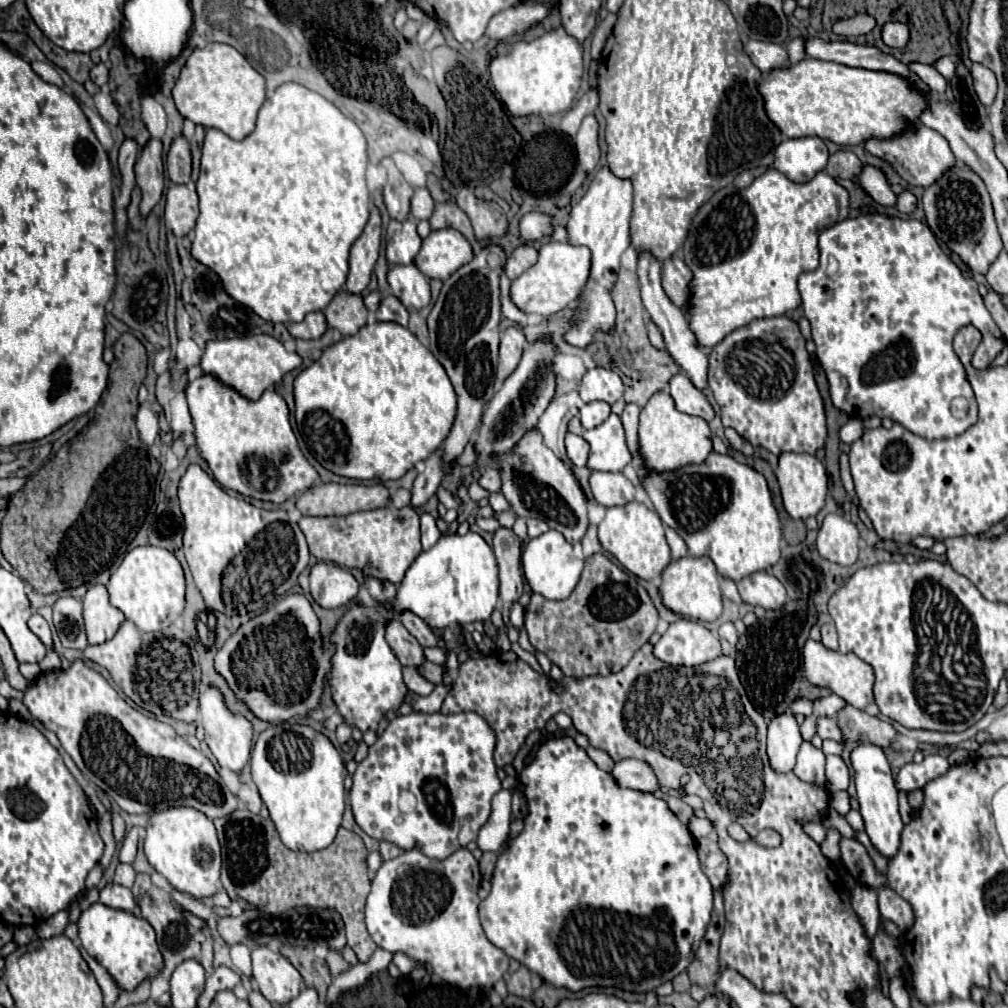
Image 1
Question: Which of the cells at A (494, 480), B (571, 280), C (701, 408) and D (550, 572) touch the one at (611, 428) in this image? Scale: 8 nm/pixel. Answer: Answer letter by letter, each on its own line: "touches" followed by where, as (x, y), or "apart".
A: apart
B: apart
C: apart
D: apart

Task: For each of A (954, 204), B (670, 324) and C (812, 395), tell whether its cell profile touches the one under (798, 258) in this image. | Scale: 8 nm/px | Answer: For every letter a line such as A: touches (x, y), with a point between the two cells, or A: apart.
A: apart
B: touches (690, 328)
C: touches (749, 324)

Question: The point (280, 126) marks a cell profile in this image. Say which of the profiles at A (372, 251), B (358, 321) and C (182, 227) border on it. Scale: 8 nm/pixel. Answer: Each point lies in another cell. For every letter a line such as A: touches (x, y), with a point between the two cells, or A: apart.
A: touches (352, 245)
B: touches (331, 300)
C: touches (197, 216)

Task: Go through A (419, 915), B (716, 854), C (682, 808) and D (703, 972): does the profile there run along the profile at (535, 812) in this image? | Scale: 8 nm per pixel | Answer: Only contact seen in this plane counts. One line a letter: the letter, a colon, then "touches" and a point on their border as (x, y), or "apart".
A: touches (486, 935)
B: touches (700, 865)
C: touches (672, 810)
D: touches (705, 930)

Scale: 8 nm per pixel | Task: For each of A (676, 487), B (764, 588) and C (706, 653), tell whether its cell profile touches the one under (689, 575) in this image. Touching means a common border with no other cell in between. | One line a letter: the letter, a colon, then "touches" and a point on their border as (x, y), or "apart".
A: touches (712, 562)
B: apart
C: touches (694, 620)

